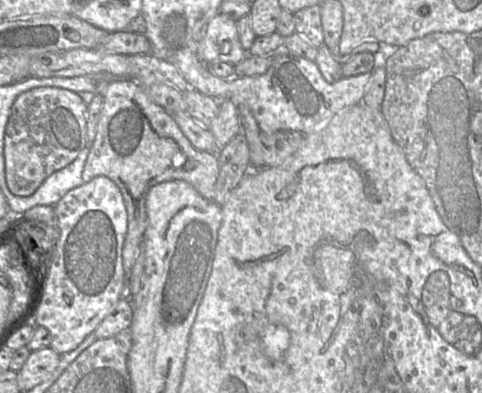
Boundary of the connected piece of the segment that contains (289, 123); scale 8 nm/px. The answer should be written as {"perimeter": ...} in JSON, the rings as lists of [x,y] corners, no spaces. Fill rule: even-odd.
{"perimeter":[[[189,48],[178,50],[173,55],[171,62],[178,68],[192,89],[215,100],[230,100],[236,105],[247,106],[256,120],[260,131],[267,134],[282,130],[299,131],[302,133],[310,133],[316,130],[336,114],[362,102],[365,87],[371,77],[371,73],[364,73],[351,77],[342,77],[335,83],[328,83],[323,78],[315,61],[293,56],[284,50],[280,50],[274,55],[271,66],[260,76],[219,78],[210,71],[206,63],[199,59],[197,53],[189,50]]]}

